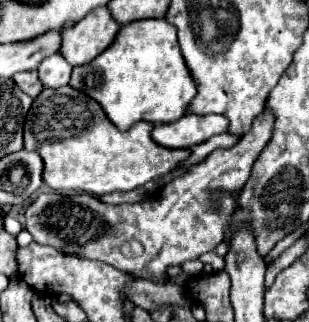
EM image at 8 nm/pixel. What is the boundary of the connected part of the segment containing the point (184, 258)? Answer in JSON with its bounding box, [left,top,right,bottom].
[26,112,272,284]

